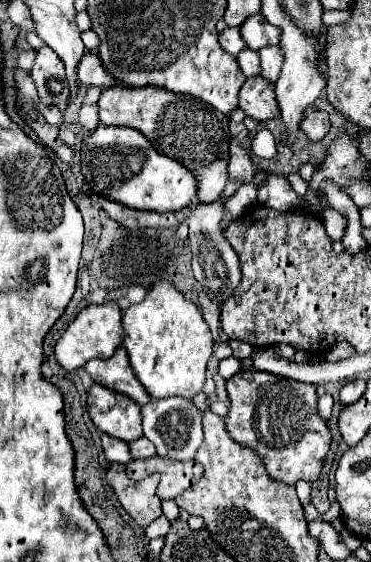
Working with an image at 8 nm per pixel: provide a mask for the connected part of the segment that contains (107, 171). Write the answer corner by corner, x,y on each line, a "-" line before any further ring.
98,126
80,150
82,174
90,188
124,206
156,212
178,212
198,200
196,174
178,160
162,156
144,134
124,126

